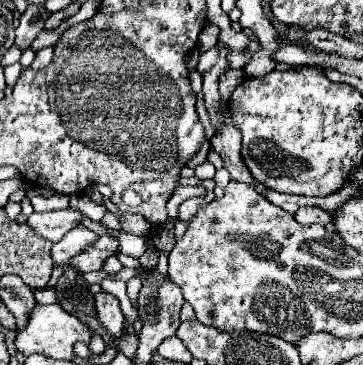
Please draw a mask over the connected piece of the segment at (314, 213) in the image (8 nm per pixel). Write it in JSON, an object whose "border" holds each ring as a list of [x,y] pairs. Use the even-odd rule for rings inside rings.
{"border":[[[311,206],[299,208],[299,212],[295,214],[295,220],[299,224],[315,224],[315,222],[323,224],[323,226],[331,224],[331,216],[327,212],[323,212],[321,208],[311,208]]]}

